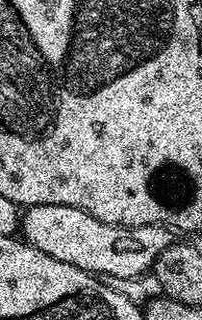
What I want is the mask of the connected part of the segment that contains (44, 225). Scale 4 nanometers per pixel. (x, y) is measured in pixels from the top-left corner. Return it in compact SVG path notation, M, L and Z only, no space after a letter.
M35 205L28 208L21 216L19 235L35 249L47 253L47 257L67 261L67 265L75 265L75 269L83 269L98 277L139 277L152 272L159 253L163 253L171 242L168 227L111 225L71 205Z

